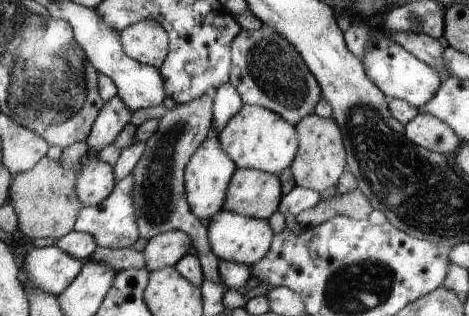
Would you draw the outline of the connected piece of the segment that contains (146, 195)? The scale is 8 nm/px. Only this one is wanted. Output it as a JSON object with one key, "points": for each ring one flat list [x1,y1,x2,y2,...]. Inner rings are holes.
{"points":[[209,90,203,97,199,97,191,103,176,104,171,110,159,119,159,125,155,133,147,139,145,151,139,159,135,169,132,171,133,182,133,207,139,227,140,238,149,241,170,230,180,230,191,237,192,245,197,252,203,278,219,283,221,281,218,273,220,260,211,251,207,238,207,227,191,213,186,194,184,191,184,170,197,151,197,147,208,138,213,124,212,106,215,91]]}

